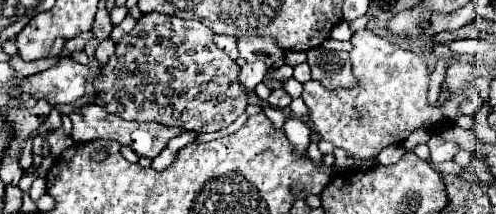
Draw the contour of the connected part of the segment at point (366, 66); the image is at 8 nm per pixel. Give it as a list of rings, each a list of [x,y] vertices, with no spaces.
[[[364,29],[352,35],[352,73],[358,79],[354,89],[326,89],[320,81],[306,81],[302,99],[308,107],[308,117],[314,131],[324,139],[344,149],[354,159],[374,159],[382,149],[400,145],[414,129],[438,131],[440,127],[454,125],[460,113],[460,103],[466,99],[466,91],[474,85],[476,57],[452,61],[442,81],[440,91],[448,95],[444,103],[428,101],[428,85],[432,71],[426,61],[412,51],[406,51],[384,37]]]

